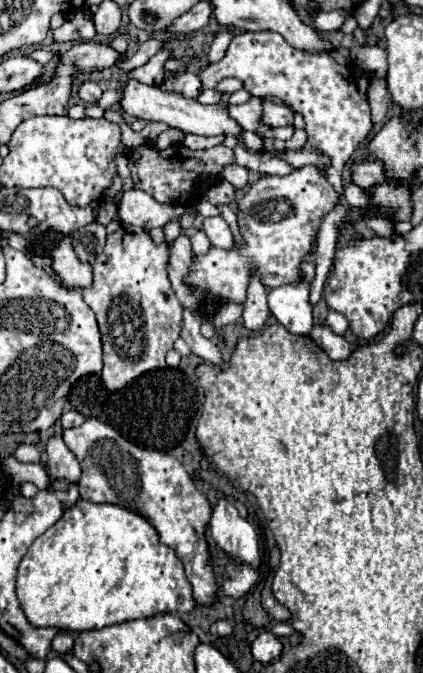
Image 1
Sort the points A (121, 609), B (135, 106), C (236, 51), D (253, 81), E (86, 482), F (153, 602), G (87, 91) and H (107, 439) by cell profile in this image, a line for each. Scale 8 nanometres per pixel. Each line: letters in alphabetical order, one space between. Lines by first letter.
A F
B
C D
E H
G

